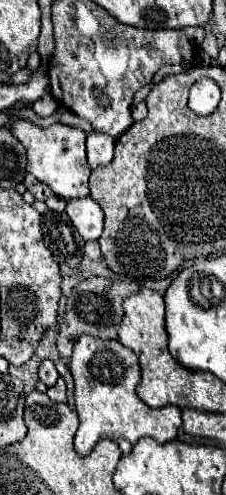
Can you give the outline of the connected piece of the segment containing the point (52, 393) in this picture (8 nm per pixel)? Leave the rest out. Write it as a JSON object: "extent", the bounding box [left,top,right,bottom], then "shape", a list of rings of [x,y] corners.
{"extent":[46,378,66,402],"shape":[[[60,378],[52,388],[46,392],[54,402],[66,402],[66,382]]]}

